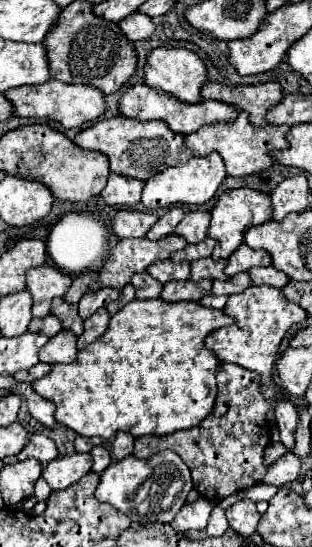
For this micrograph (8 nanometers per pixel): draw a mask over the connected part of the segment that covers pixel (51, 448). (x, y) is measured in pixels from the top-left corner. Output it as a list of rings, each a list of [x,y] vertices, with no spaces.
[[[32,435],[28,445],[16,455],[20,461],[22,459],[38,459],[40,463],[50,463],[52,459],[58,457],[58,449],[54,445],[52,439],[44,437],[44,435]]]

